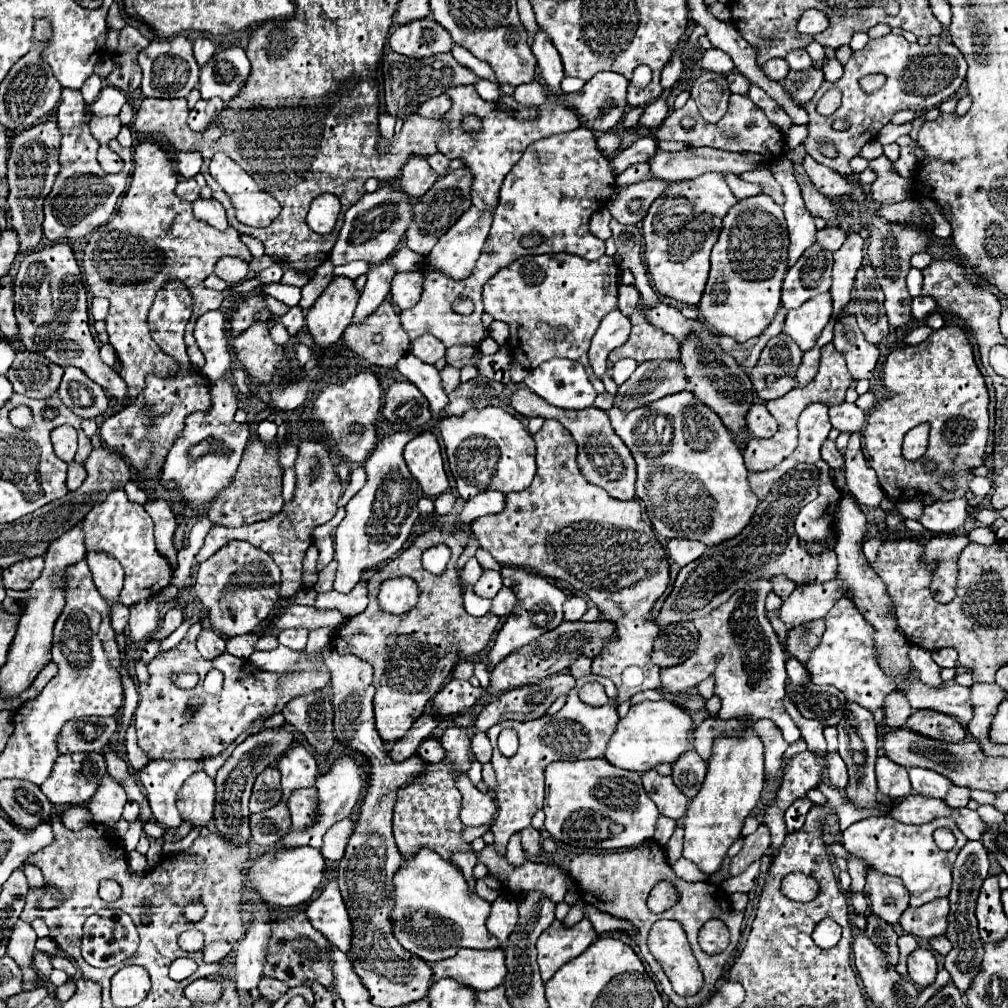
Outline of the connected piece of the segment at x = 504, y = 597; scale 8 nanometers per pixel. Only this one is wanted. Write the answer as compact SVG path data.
M501 588L499 594L493 598L493 604L491 604L491 614L503 618L503 616L509 616L509 612L513 610L515 606L515 594L509 590L509 588Z

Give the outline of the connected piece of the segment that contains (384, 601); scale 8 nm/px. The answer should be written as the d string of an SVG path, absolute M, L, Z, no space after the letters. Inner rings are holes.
M393 578L389 582L383 582L379 592L381 608L393 614L403 614L411 610L417 604L417 598L419 590L411 578Z

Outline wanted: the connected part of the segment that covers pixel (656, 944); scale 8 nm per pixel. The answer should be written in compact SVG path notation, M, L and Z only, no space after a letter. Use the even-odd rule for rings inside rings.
M659 920L649 932L647 946L679 996L693 996L699 992L703 986L703 974L681 924Z

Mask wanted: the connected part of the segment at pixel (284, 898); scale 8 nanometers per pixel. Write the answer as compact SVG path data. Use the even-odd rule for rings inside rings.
M297 848L297 850L271 850L263 858L255 860L247 872L255 892L271 908L293 908L303 902L309 902L313 892L319 888L325 872L325 860L317 848Z

